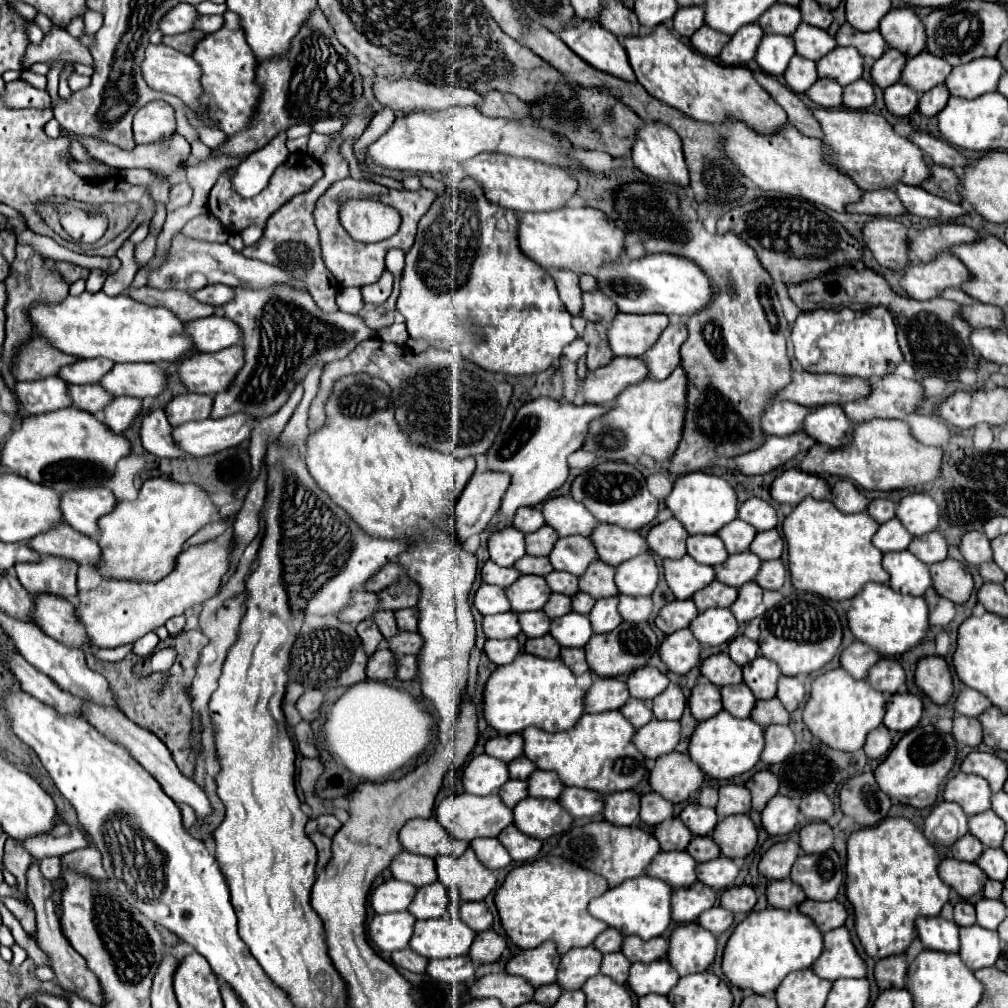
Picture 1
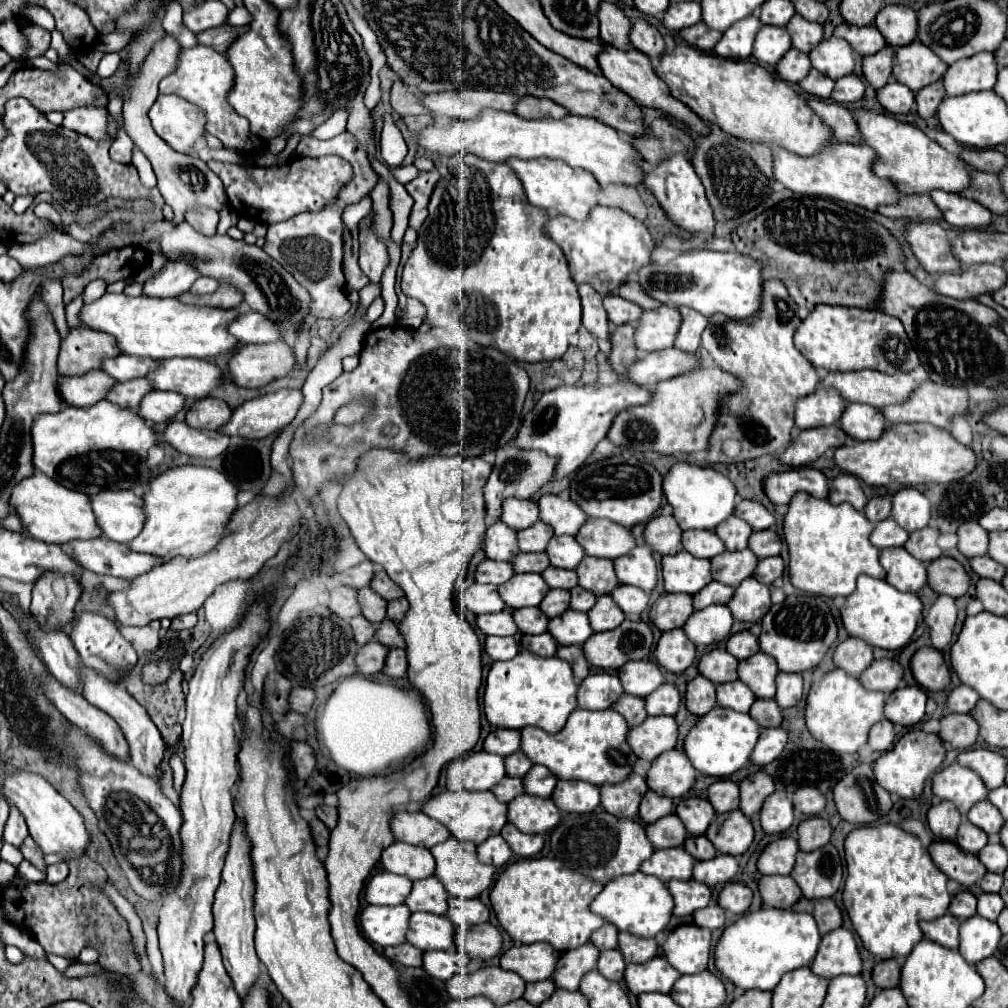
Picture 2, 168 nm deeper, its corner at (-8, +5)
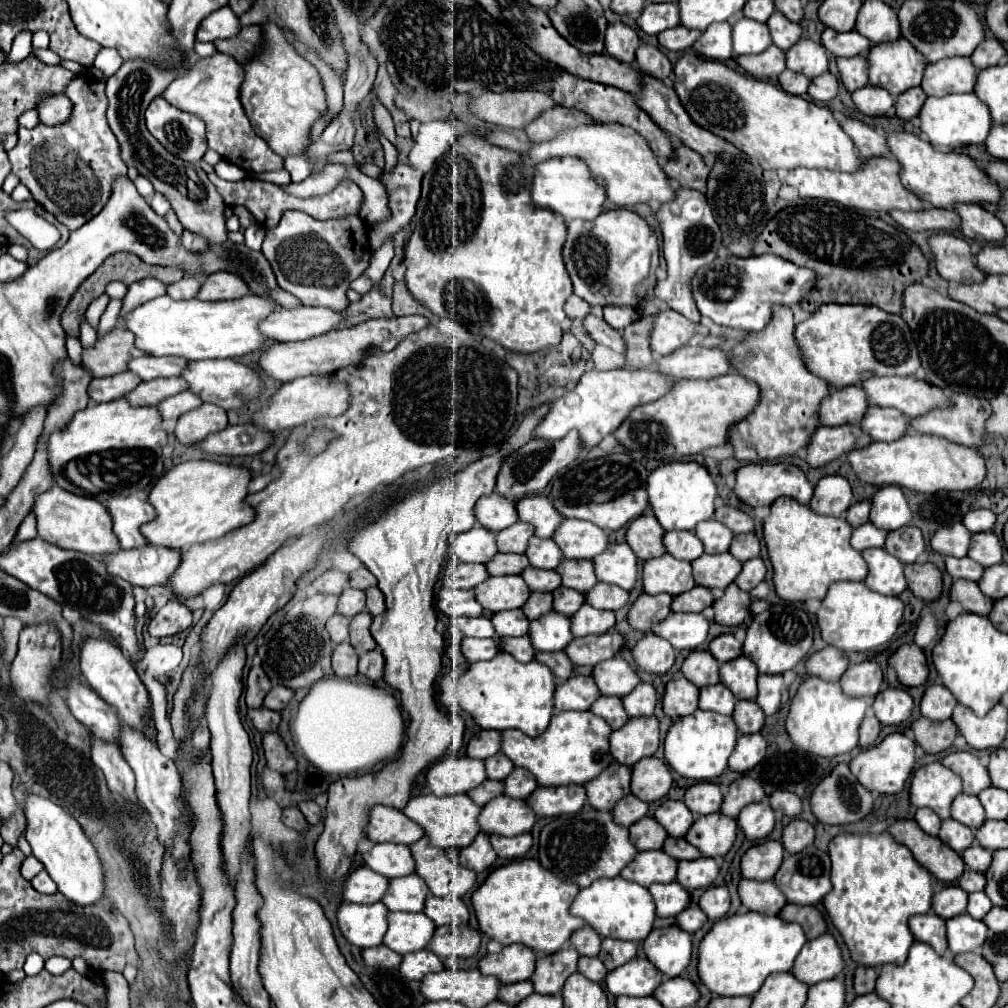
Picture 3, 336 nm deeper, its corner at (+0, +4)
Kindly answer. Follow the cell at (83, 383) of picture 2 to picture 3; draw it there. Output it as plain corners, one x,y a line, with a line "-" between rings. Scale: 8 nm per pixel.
122,372
106,378
92,378
92,382
88,384
88,398
92,402
110,402
116,398
122,398
124,392
130,392
130,388
136,388
138,382
142,380
138,376
132,376
132,372

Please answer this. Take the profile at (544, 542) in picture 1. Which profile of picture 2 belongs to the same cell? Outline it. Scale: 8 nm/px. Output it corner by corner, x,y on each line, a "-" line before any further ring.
536,521
532,527
518,531
518,547
520,551
544,551
554,531
542,521

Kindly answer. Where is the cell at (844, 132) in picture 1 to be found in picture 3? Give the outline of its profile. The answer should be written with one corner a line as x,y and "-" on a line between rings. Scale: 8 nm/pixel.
888,132
886,144
890,154
900,162
900,182
904,188
936,208
952,208
958,202
980,204
980,200
996,200
996,196
1000,196
998,184
992,182
986,172
964,154
938,152
928,140
912,132

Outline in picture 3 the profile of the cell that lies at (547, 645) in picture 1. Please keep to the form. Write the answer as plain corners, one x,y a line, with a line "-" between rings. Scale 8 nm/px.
520,636
520,638
502,638
500,640
500,650
512,654
516,660
520,662
530,662
536,654
532,642
528,636

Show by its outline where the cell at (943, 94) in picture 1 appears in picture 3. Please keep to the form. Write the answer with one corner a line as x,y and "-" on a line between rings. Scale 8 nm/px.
920,86
910,88
908,92
904,92
896,98
896,116
902,118
902,120
916,118
920,114
920,108
924,106
926,98
928,96
924,94
924,90

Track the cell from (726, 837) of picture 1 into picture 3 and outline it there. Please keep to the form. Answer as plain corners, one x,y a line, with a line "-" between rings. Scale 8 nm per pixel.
716,812
708,816
698,816
698,820
688,830
686,838
692,846
700,848
702,856
726,856
736,840
738,824
736,820

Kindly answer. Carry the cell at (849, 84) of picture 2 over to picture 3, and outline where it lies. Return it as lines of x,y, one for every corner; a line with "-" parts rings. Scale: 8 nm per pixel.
826,72
824,76
812,80
812,88
808,90
808,94
812,100
828,102
838,94
838,80
830,72

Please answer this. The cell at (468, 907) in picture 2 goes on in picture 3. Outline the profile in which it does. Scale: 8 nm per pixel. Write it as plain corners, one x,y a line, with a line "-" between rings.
428,896
424,914
430,916
436,924
450,924
452,922
452,906
454,906
454,902
450,898

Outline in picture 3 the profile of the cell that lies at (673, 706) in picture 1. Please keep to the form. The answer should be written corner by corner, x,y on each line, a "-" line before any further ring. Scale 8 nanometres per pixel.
644,682
640,684
640,688
634,688
622,700
624,700
624,710
628,712
628,716
652,716
654,708
658,704
654,686
644,684

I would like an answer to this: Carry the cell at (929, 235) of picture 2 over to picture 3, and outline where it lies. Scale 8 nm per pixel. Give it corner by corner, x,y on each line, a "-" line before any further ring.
938,232
928,238
928,244
932,248
936,272
944,280
962,284
984,280
984,272
980,272
976,264
972,264
972,248
966,240
950,232

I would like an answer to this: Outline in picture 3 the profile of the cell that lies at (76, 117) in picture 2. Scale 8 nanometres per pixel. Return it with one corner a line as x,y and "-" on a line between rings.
52,96
52,100
44,100
38,108
40,122
46,126
56,126
68,122
72,116
72,102
66,96

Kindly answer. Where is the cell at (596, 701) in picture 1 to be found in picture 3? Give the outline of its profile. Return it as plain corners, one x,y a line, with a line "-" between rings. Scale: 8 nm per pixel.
572,676
556,688
556,712
560,710
590,710
600,698
600,690
592,676

